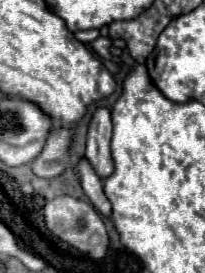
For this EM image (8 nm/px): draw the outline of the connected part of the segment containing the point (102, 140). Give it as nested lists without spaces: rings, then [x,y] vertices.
[[[97,107],[87,129],[87,159],[101,179],[113,173],[113,161],[109,161],[109,141],[111,141],[111,115],[107,107]]]

